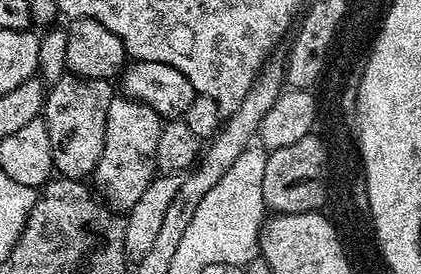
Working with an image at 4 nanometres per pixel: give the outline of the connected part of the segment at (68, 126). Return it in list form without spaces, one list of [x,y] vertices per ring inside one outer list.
[[[70,73],[50,84],[43,100],[41,118],[49,129],[55,171],[62,178],[86,180],[94,176],[105,145],[105,117],[109,113],[109,101],[113,98],[111,86],[106,79],[83,79]]]

